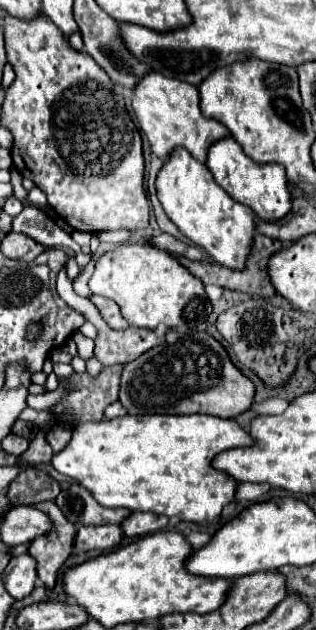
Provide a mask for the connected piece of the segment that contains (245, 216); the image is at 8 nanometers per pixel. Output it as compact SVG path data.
M177 148L157 174L157 196L171 222L187 236L195 246L203 248L217 264L243 270L255 238L255 214L247 206L233 202L221 186L213 180L209 168L197 162L185 148Z

